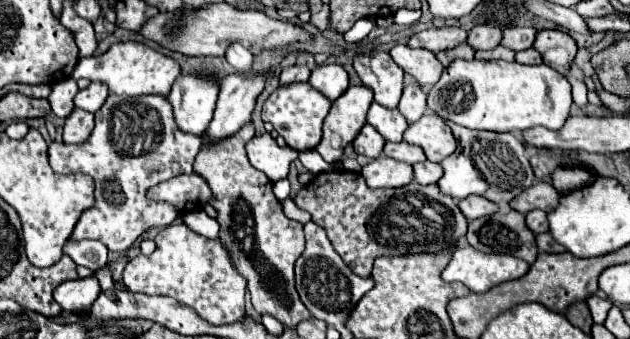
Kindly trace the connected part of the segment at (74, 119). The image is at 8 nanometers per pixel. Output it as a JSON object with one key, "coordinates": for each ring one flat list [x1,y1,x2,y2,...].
{"coordinates":[[74,110,64,124,64,142,82,144,88,140,92,128,94,128,94,114,84,110]]}

